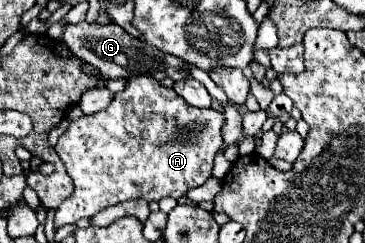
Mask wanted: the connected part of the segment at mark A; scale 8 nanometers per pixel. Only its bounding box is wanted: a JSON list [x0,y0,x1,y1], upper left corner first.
[54,75,226,227]

